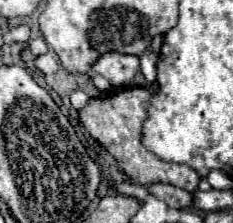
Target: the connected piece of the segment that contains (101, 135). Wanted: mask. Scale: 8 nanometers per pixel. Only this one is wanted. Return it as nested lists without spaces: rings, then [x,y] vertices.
[[[128,87],[128,89],[120,89],[112,95],[90,97],[88,103],[80,109],[80,121],[86,127],[86,131],[116,159],[116,163],[130,177],[130,181],[140,183],[144,187],[148,187],[152,183],[170,183],[170,185],[182,187],[186,191],[196,191],[196,187],[200,183],[200,175],[196,171],[192,171],[188,165],[166,163],[142,147],[140,123],[144,121],[144,111],[148,107],[148,99],[150,99],[150,91],[146,87]]]

